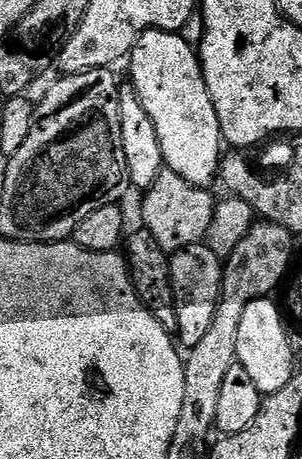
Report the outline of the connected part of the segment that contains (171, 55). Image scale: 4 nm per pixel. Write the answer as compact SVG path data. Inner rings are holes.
M154 29L138 37L129 64L131 85L156 126L165 167L196 187L209 189L210 183L219 179L224 144L197 49L181 33Z

